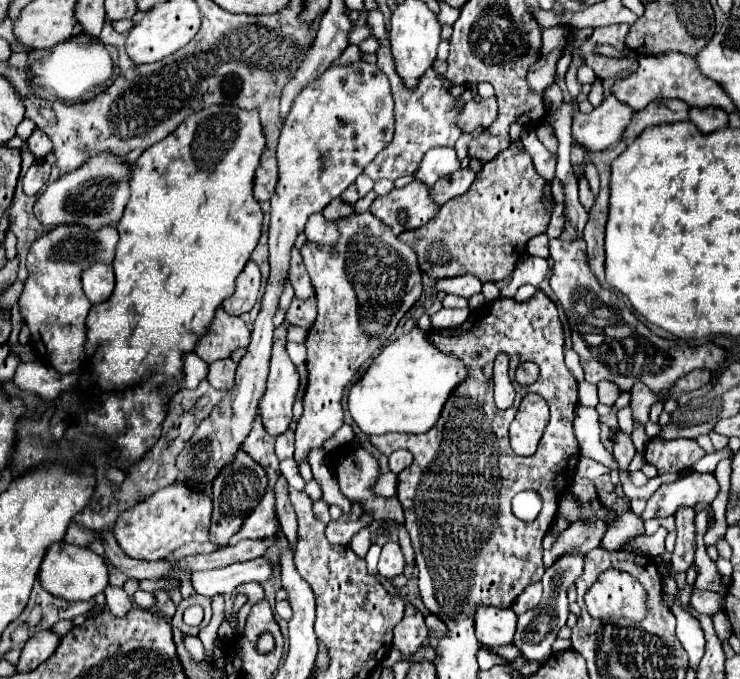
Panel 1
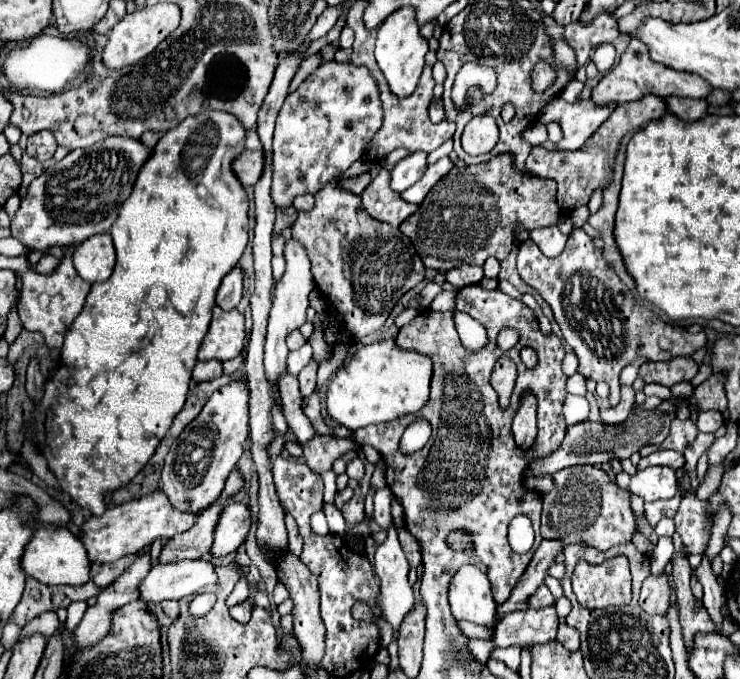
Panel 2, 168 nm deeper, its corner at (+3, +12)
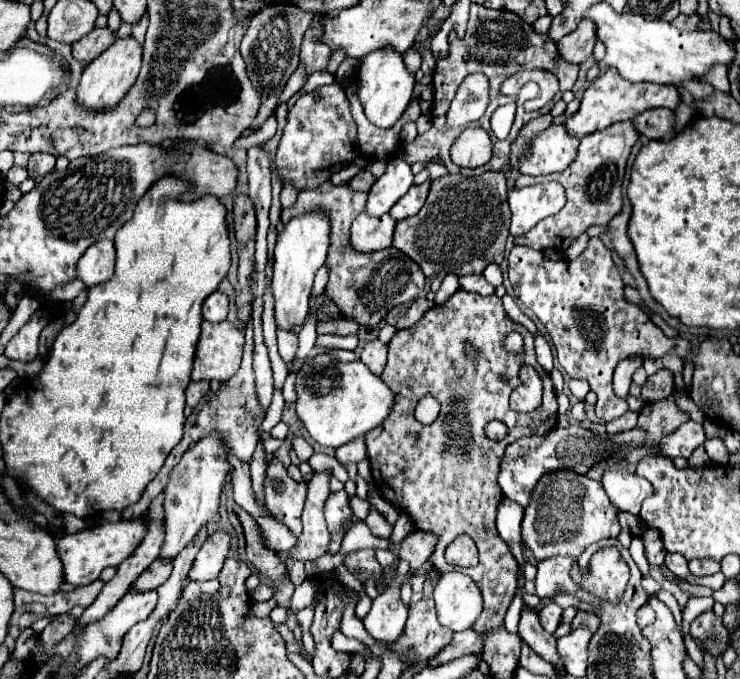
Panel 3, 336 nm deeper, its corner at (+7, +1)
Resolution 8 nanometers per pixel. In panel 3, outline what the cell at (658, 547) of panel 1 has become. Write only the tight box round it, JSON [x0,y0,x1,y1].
[522,471,618,561]

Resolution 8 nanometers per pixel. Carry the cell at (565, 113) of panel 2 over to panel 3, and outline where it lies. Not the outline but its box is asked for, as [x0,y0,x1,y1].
[518,125,580,175]

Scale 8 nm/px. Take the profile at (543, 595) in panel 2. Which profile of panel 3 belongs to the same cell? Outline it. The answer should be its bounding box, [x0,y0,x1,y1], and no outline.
[540,603,562,633]

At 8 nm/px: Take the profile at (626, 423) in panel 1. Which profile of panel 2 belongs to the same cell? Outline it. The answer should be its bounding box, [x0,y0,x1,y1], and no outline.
[518,228,706,406]

